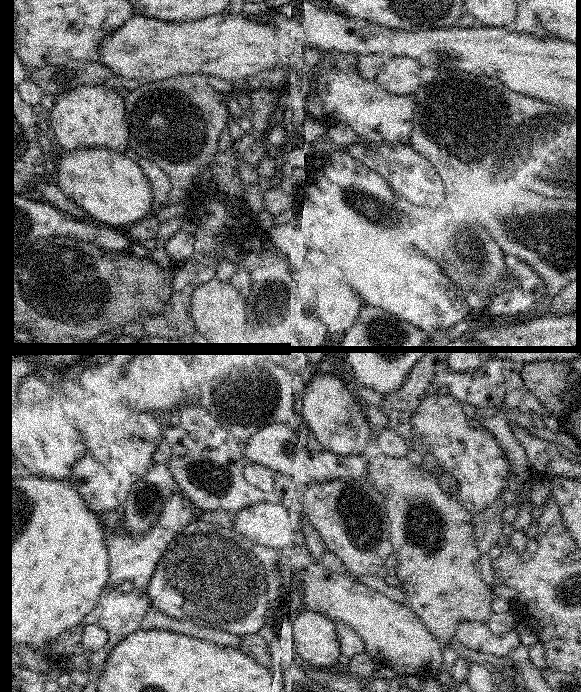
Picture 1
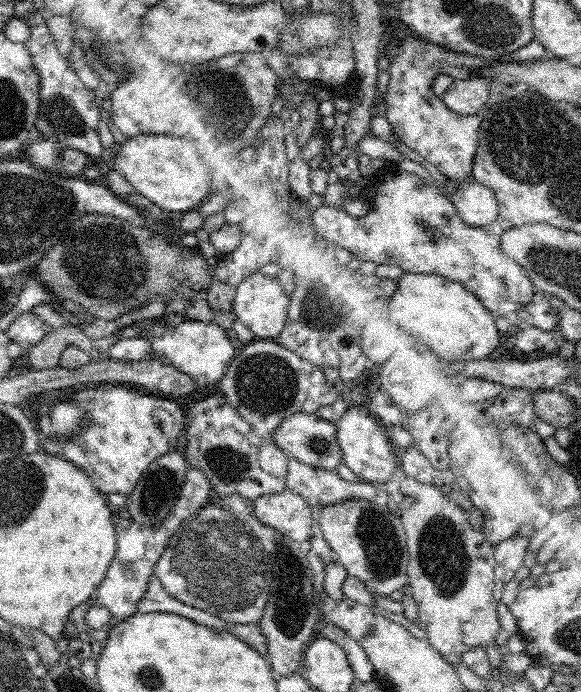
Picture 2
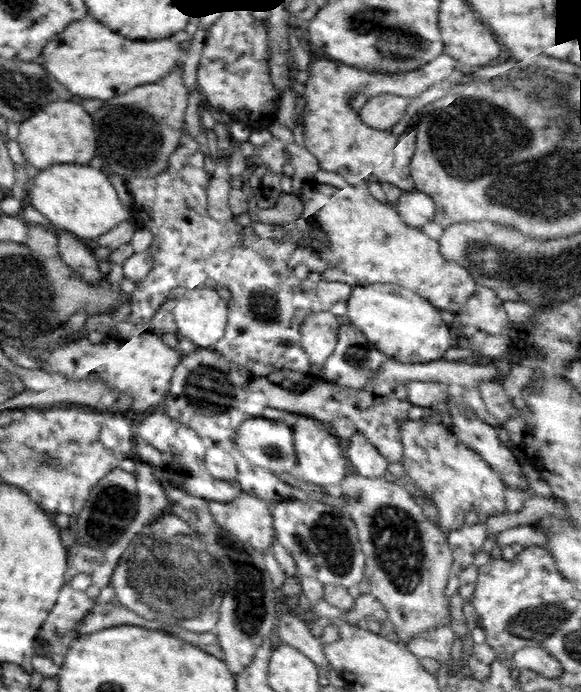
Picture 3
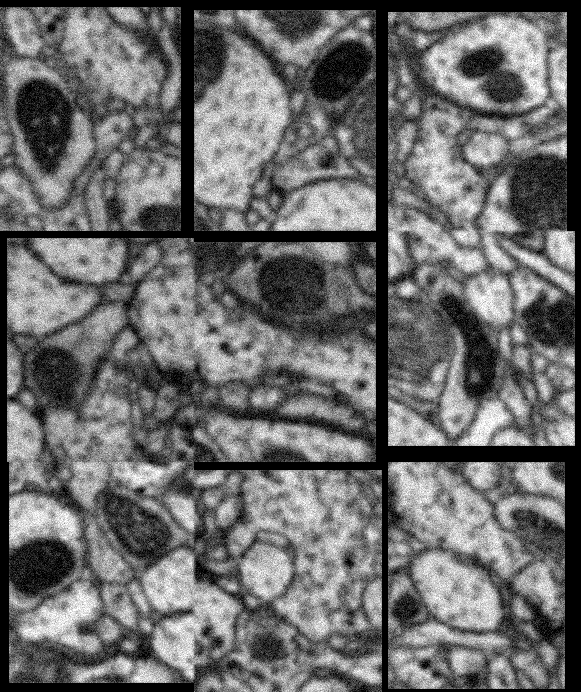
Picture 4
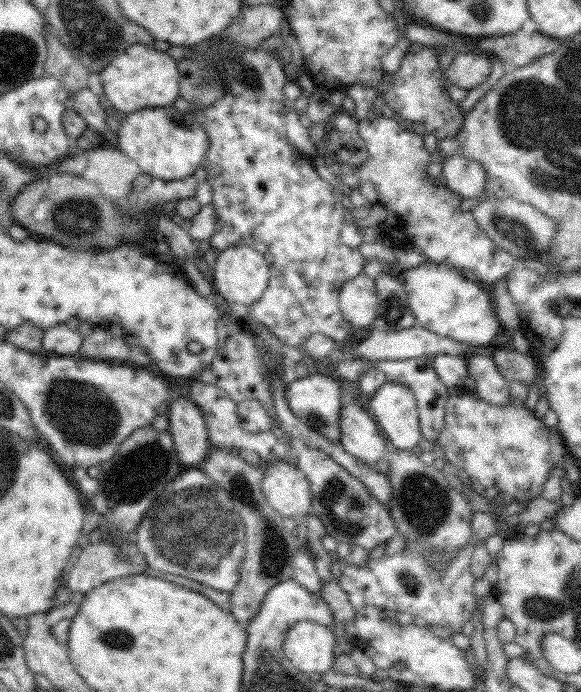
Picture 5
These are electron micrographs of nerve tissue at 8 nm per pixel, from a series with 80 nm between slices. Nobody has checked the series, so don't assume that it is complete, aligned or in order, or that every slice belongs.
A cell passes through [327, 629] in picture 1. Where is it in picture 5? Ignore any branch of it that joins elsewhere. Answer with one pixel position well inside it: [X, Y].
[310, 646]

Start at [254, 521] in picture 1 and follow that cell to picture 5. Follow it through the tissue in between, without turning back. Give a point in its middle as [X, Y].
[286, 489]

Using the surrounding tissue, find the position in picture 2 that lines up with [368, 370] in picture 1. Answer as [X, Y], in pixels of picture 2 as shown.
[399, 397]

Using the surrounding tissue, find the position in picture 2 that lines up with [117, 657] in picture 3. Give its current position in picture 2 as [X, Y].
[155, 643]

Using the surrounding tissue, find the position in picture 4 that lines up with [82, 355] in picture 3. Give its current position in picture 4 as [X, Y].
[353, 360]

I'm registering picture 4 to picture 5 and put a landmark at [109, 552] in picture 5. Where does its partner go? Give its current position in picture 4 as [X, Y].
[311, 153]

